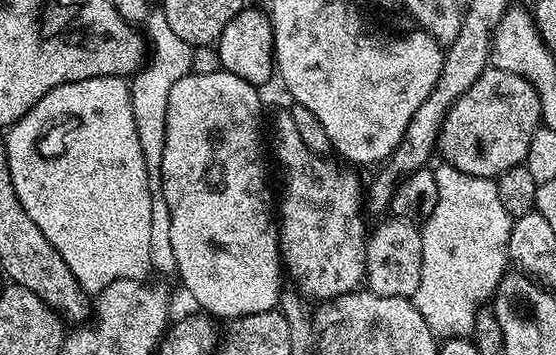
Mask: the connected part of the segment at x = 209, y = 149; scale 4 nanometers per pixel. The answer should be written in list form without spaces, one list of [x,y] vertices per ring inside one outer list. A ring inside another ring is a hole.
[[[217,70],[207,74],[185,74],[176,84],[172,84],[172,92],[168,92],[168,116],[166,117],[166,135],[164,136],[164,160],[162,161],[162,189],[166,197],[168,212],[172,220],[172,256],[176,256],[177,277],[182,278],[186,290],[199,302],[207,315],[221,320],[237,320],[253,314],[263,314],[279,305],[282,294],[282,251],[278,244],[280,233],[276,221],[276,206],[270,203],[270,190],[266,187],[266,166],[262,158],[262,102],[258,99],[259,87],[250,82],[240,80],[240,76],[230,74],[227,70]]]

